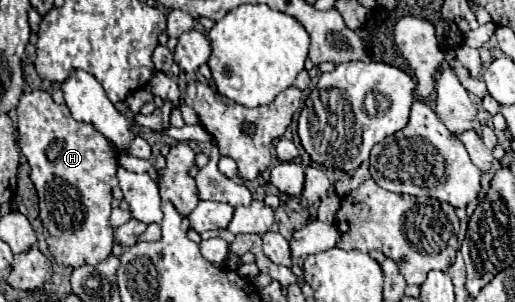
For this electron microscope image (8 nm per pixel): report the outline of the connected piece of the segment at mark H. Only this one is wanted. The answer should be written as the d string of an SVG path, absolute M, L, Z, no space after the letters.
M34 90L20 98L18 104L18 144L22 154L28 158L28 164L32 168L32 182L38 190L40 198L40 218L46 228L46 242L50 254L56 258L62 266L80 266L80 264L98 264L100 260L108 258L114 244L114 232L108 222L110 216L110 204L112 204L112 190L118 188L116 168L118 168L118 156L114 148L96 132L90 124L80 124L72 118L66 104L56 104L50 96L50 92Z

